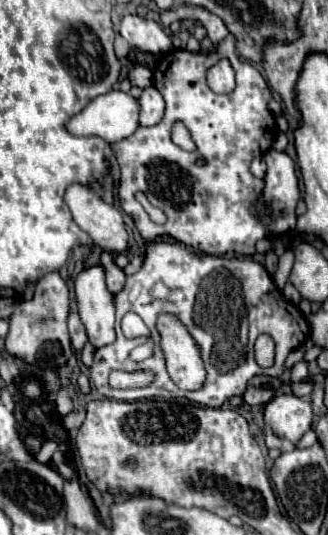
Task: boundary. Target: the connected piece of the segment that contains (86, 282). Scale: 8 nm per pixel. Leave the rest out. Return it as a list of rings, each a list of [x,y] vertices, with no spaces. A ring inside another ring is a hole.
[[[102,266],[88,268],[76,278],[78,312],[94,348],[116,340],[114,332],[114,294],[108,292]]]

